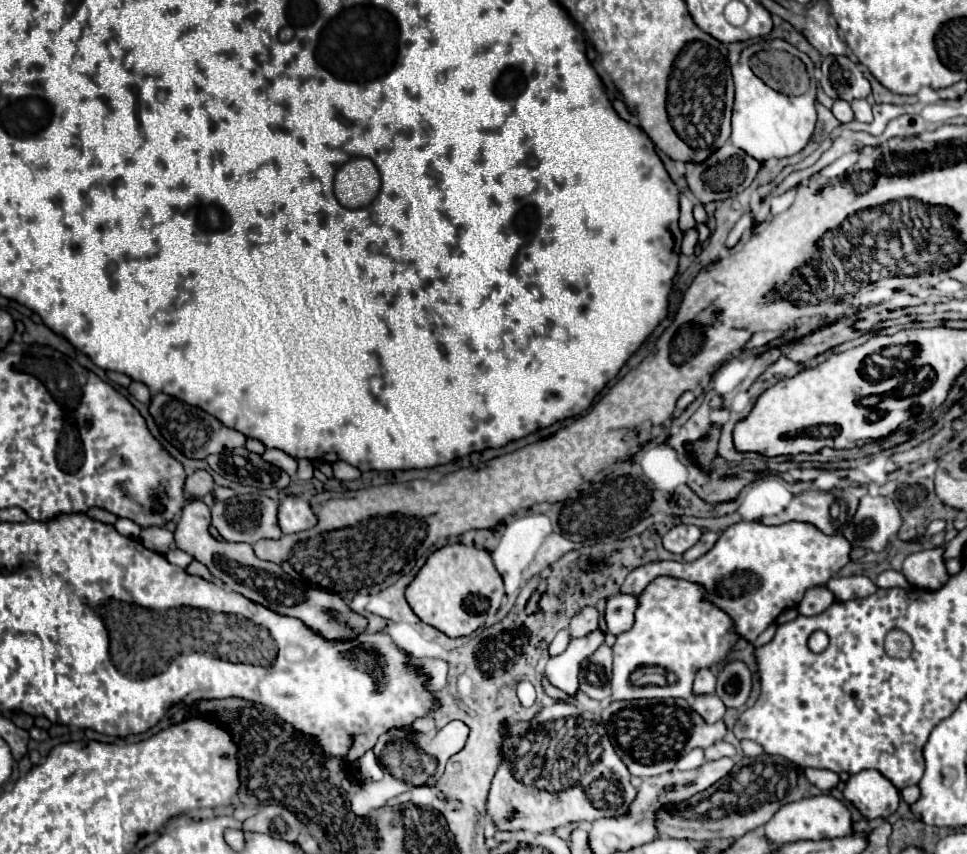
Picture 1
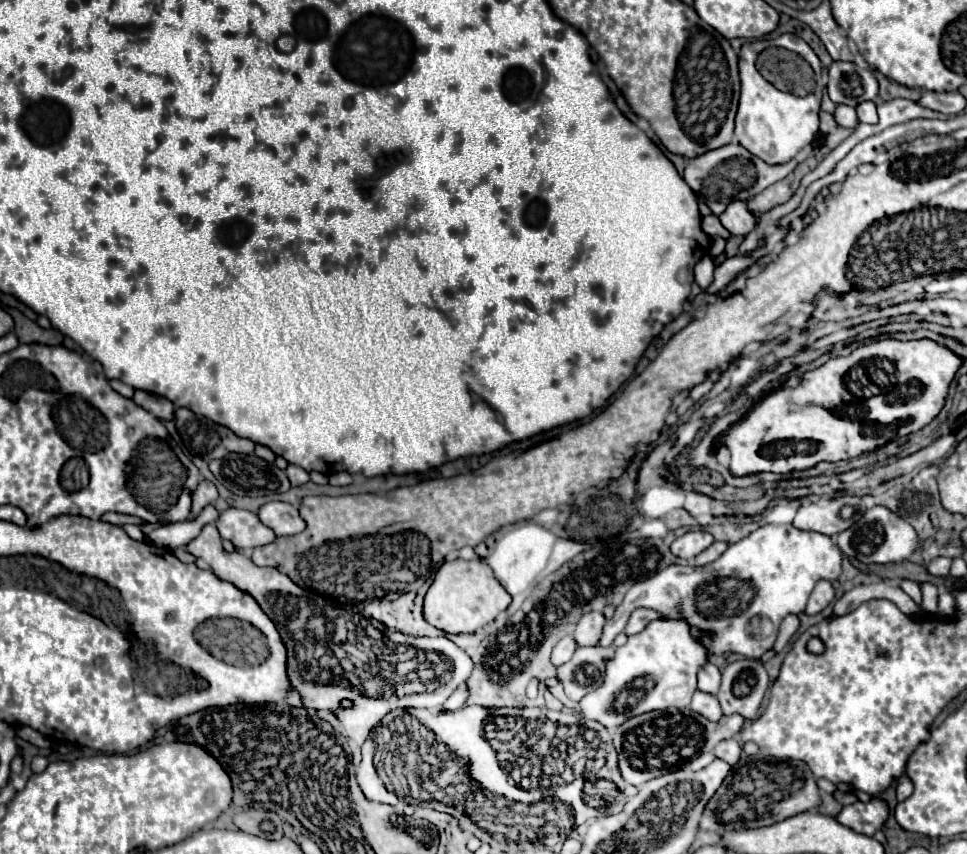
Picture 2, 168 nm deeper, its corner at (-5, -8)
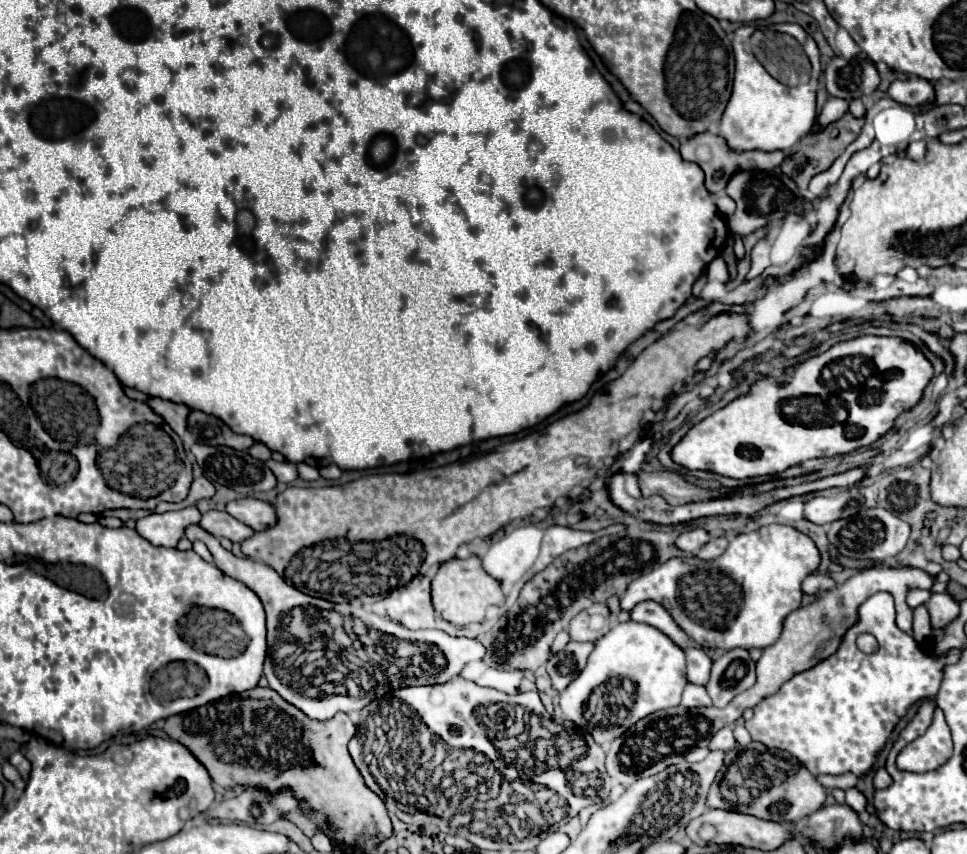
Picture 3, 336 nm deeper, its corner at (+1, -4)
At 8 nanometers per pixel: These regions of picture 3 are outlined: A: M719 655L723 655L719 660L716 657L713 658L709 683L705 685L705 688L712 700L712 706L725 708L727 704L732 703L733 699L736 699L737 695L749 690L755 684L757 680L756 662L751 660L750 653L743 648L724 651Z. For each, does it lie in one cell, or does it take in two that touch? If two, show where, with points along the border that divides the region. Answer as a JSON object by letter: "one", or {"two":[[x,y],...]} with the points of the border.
{"A":"one"}

